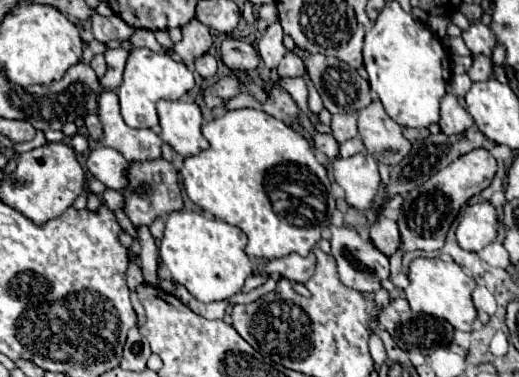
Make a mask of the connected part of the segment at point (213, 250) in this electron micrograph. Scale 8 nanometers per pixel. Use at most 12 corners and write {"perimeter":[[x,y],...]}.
{"perimeter":[[196,211],[168,215],[160,259],[210,303],[254,265],[244,231]]}

